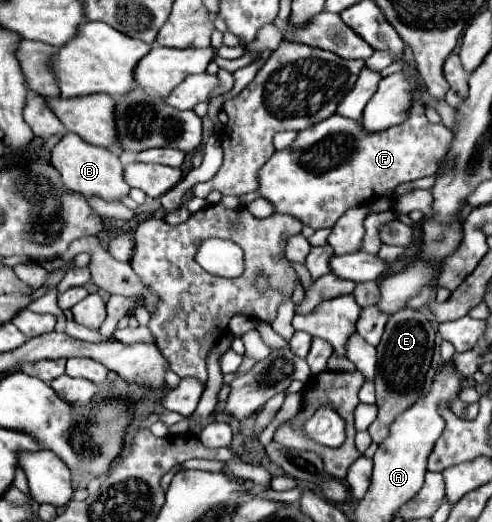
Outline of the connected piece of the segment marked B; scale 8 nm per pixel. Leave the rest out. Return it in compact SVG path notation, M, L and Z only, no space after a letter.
M66 133L56 147L52 149L52 165L60 171L62 181L66 183L66 187L70 191L82 193L84 197L92 197L98 195L106 201L120 201L122 197L128 195L130 187L124 181L124 167L118 159L118 153L104 149L104 147L96 147L86 143L82 137L78 137L76 133Z

